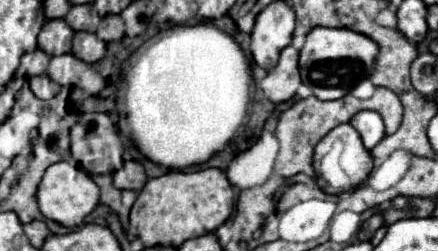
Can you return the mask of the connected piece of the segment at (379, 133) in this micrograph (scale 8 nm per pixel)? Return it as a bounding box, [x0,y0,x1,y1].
[350,110,386,150]

